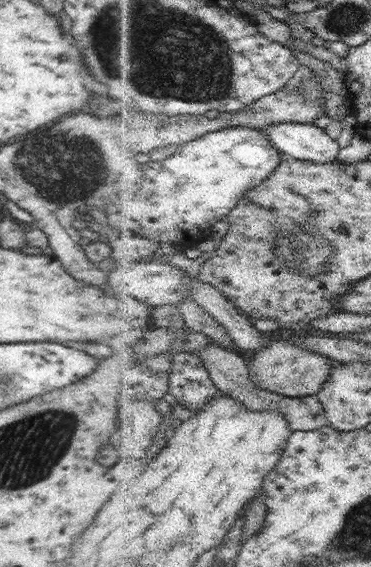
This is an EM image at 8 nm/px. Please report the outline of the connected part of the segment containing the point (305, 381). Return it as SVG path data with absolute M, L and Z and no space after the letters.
M275 336L271 345L255 354L251 362L251 378L268 392L273 391L290 397L317 396L330 380L334 361L327 355L304 347L295 341Z

